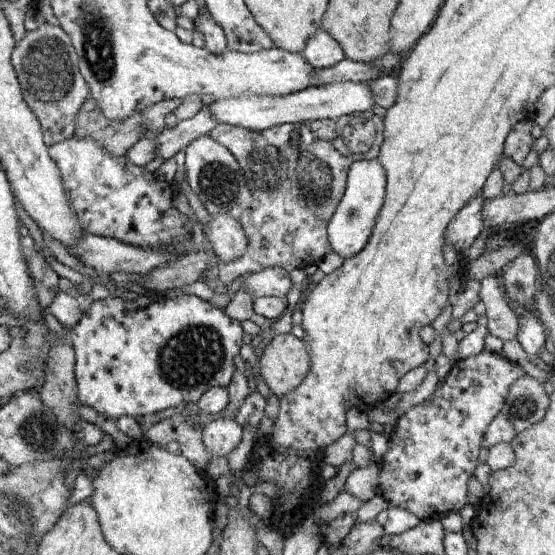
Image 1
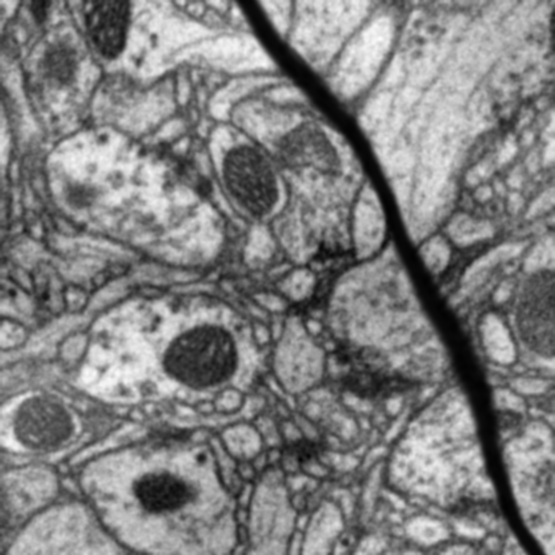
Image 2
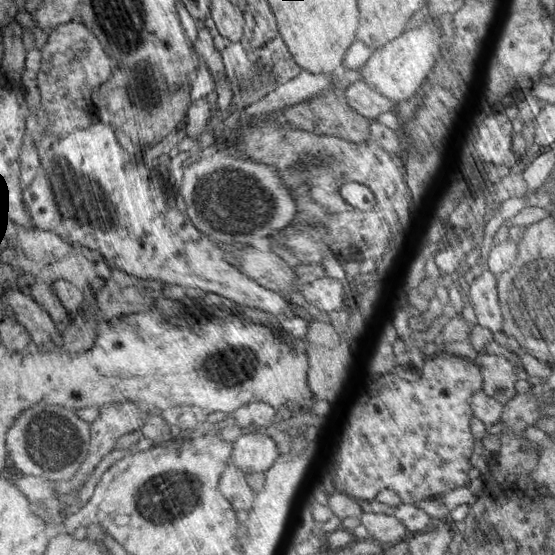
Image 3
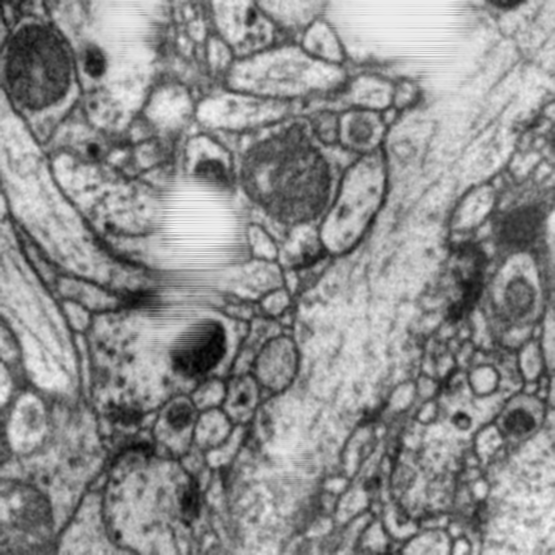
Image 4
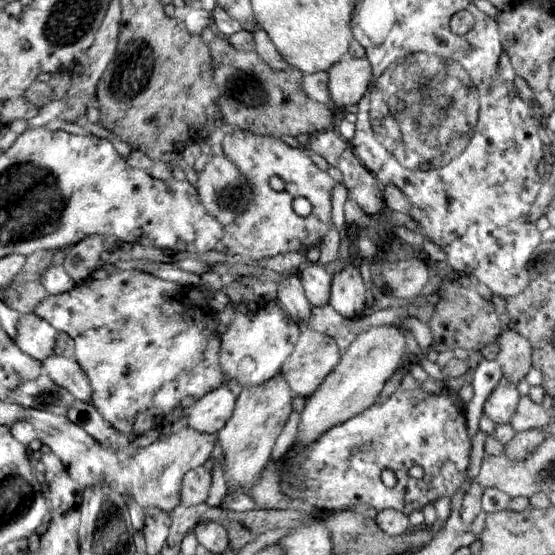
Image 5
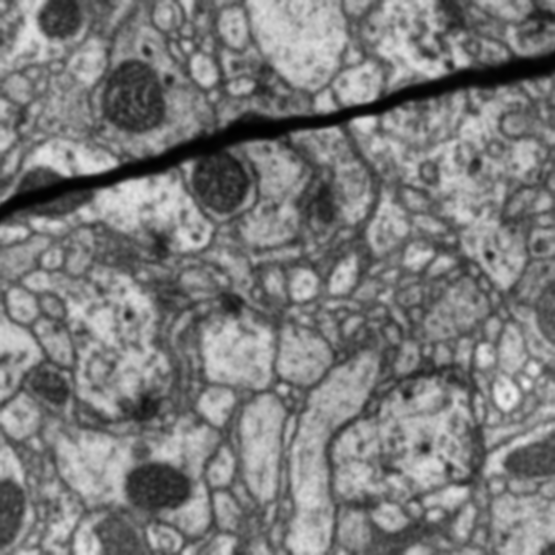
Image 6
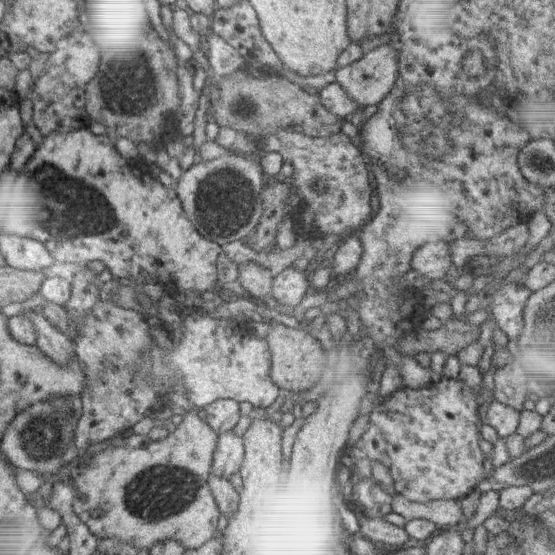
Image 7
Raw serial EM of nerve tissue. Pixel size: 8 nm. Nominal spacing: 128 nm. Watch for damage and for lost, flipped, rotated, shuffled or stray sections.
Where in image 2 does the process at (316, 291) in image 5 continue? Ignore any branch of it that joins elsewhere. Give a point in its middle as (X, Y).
(299, 284)

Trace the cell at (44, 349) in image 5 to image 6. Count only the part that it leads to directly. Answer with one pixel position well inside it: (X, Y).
(25, 308)

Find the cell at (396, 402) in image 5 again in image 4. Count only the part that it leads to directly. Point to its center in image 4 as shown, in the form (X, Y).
(428, 466)

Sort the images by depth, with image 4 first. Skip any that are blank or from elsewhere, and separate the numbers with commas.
4, 1, 2, 3, 7, 6, 5

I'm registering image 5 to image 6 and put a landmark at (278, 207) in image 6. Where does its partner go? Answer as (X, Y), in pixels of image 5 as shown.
(291, 209)

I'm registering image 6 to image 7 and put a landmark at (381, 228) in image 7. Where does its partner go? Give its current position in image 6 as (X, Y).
(378, 221)

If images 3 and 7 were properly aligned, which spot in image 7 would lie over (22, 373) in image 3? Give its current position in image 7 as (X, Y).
(21, 370)

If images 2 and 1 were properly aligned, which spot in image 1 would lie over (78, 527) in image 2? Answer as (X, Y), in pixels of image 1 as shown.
(80, 539)

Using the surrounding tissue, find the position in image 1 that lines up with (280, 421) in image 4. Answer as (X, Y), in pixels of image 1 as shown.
(288, 416)

